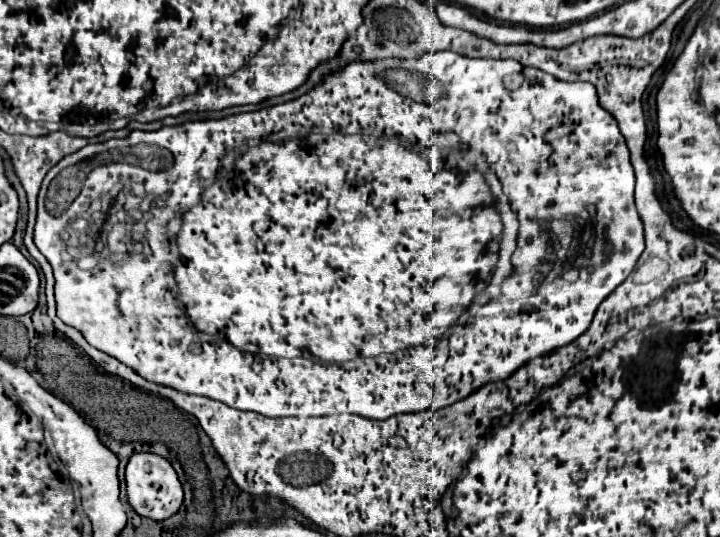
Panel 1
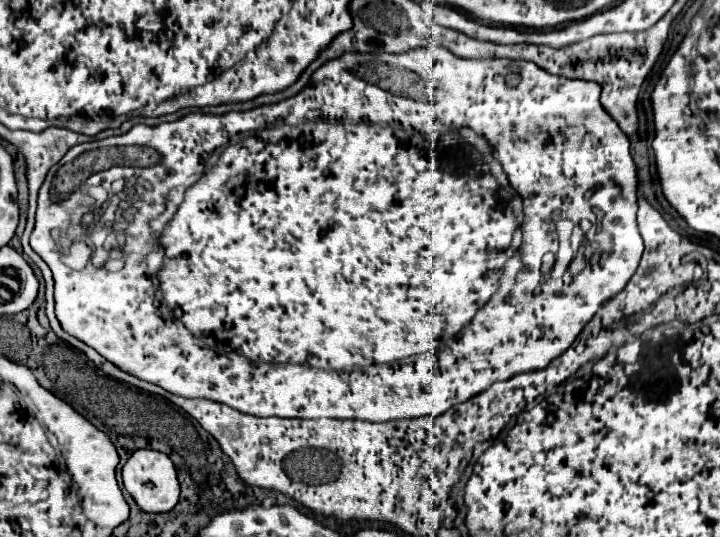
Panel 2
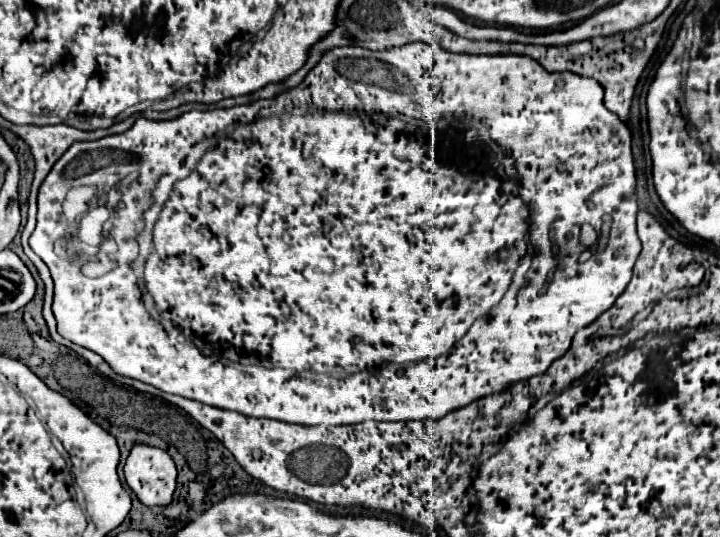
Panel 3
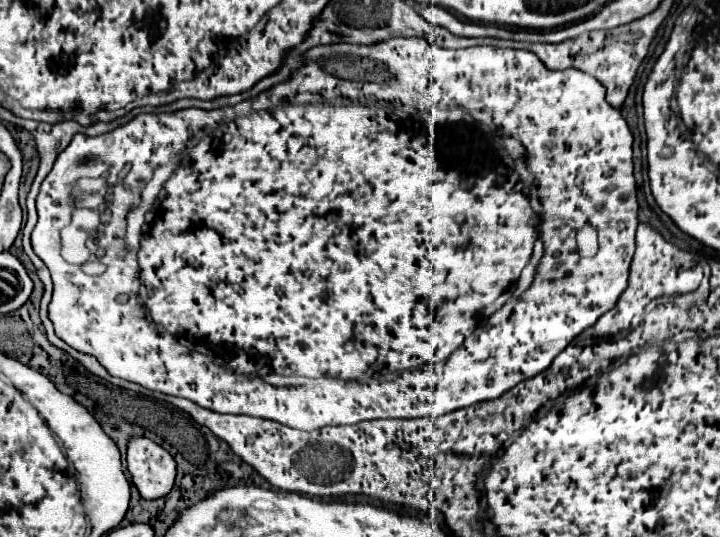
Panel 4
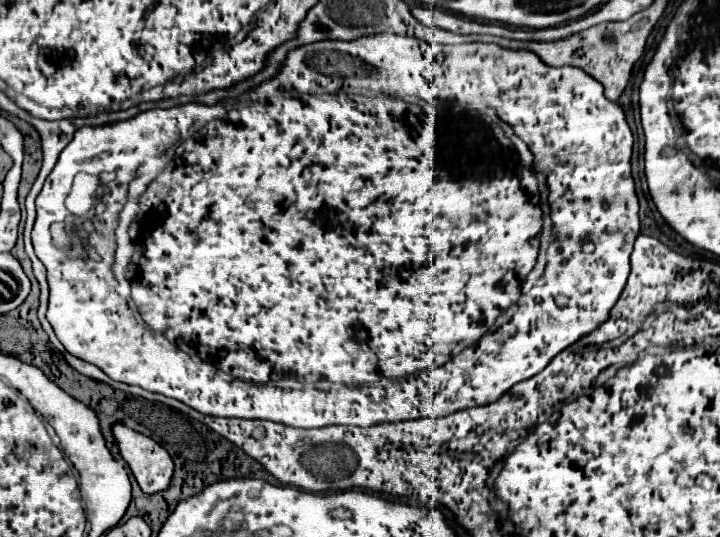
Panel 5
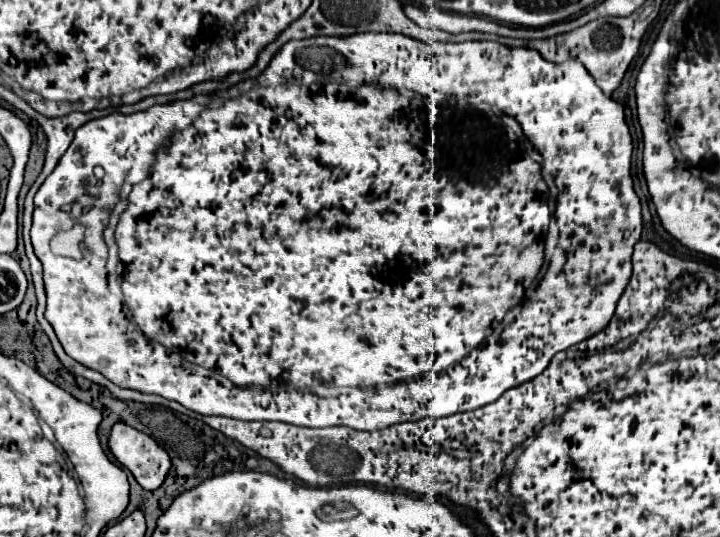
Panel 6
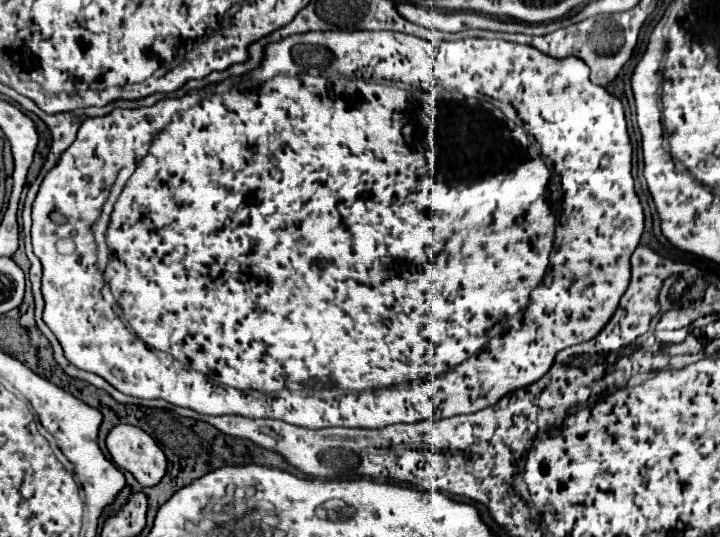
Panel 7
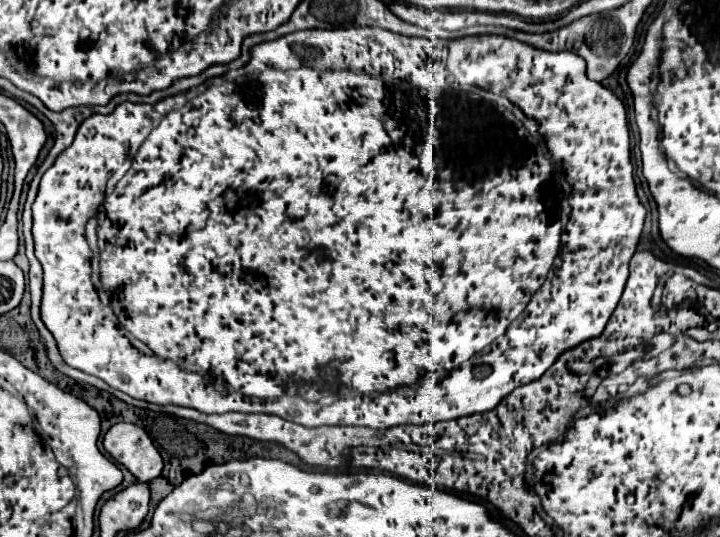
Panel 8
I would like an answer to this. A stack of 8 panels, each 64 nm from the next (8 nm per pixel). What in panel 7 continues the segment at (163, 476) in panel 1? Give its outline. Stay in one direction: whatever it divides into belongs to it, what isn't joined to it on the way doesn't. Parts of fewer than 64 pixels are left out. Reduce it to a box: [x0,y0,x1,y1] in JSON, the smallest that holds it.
[106,424,166,486]

